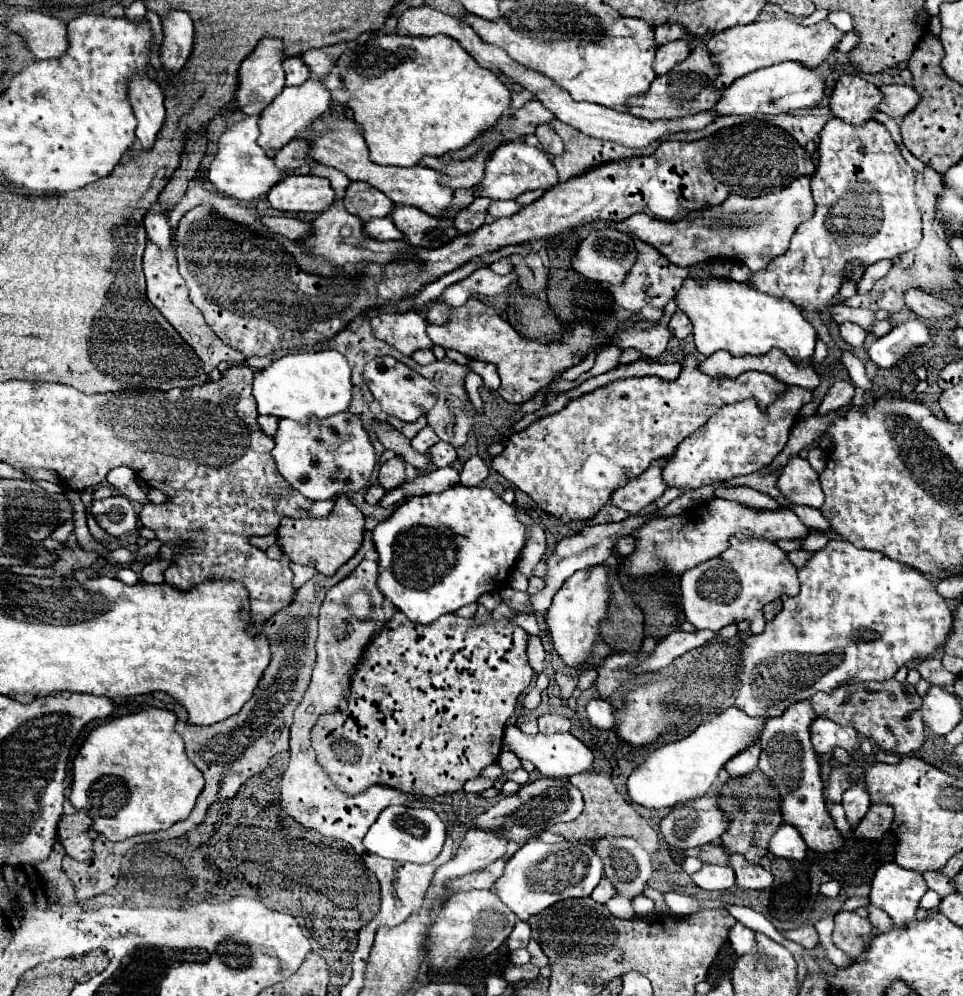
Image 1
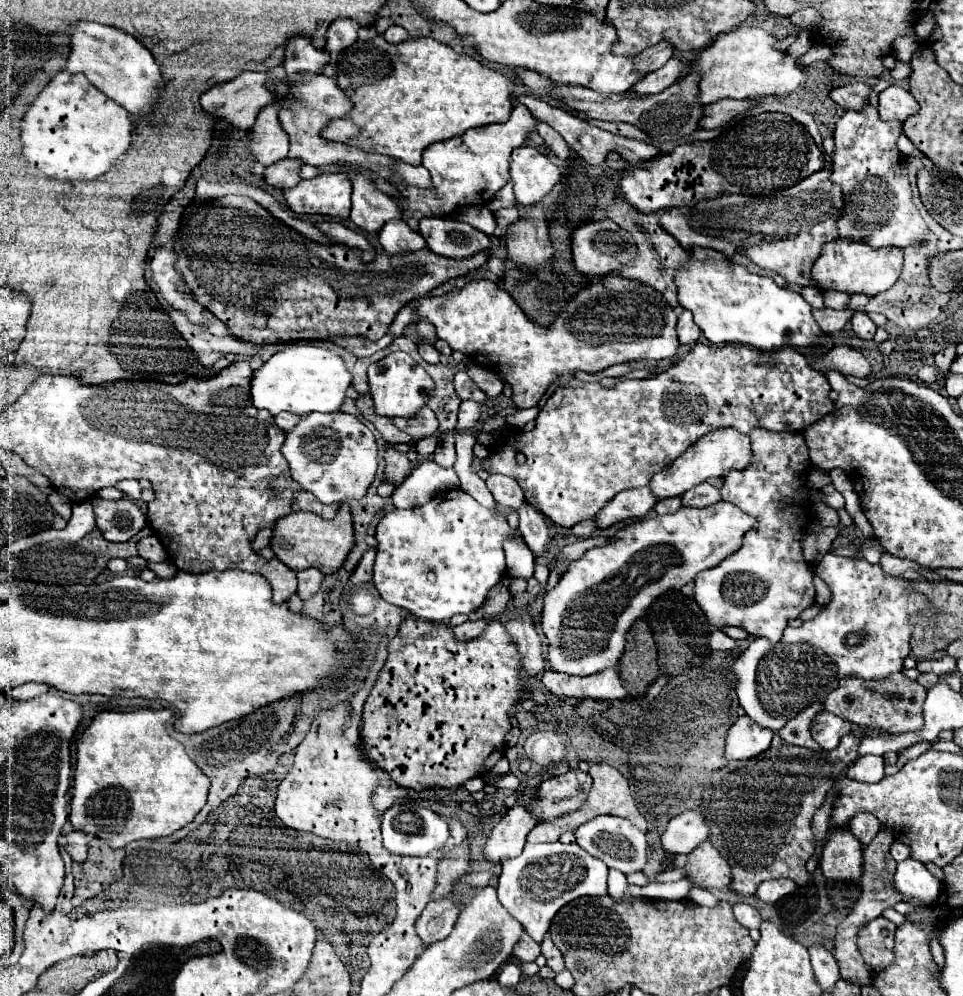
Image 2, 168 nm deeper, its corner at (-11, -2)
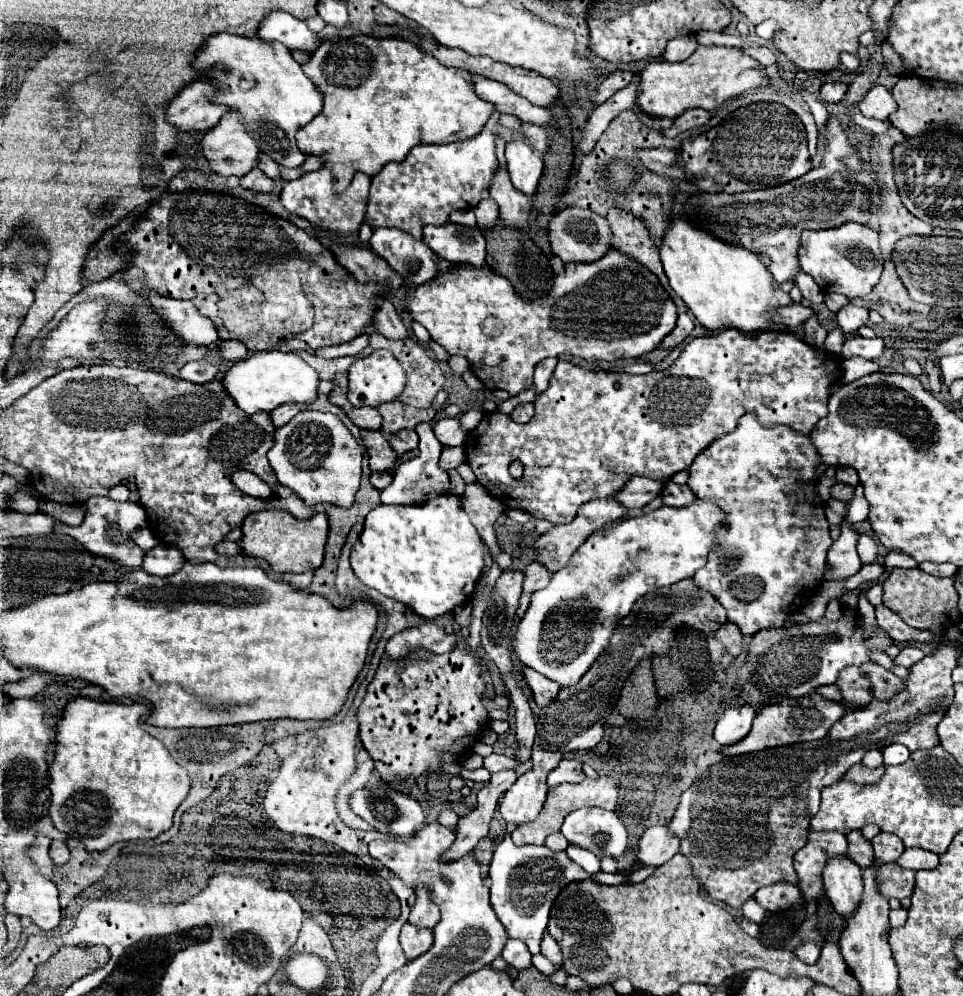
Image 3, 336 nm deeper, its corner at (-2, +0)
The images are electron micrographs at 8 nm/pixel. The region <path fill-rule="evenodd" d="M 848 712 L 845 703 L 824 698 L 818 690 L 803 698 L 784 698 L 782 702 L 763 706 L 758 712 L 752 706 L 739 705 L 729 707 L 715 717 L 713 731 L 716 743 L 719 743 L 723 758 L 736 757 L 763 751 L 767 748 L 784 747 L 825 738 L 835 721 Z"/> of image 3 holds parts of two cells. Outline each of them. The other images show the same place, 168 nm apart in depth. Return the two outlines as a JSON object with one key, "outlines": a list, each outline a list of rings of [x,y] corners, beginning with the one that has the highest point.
{"outlines":[[[[818,690],[812,691],[810,695],[805,695],[803,698],[784,698],[782,702],[771,703],[763,706],[762,710],[758,710],[747,736],[737,743],[732,743],[731,746],[721,746],[718,753],[723,758],[736,757],[767,748],[823,739],[833,723],[838,721],[845,712],[848,712],[848,709],[844,702],[824,698]]],[[[739,705],[739,707],[729,707],[715,717],[716,725],[713,731],[714,739],[720,746],[731,746],[743,737],[747,736],[756,711],[752,706]]]]}

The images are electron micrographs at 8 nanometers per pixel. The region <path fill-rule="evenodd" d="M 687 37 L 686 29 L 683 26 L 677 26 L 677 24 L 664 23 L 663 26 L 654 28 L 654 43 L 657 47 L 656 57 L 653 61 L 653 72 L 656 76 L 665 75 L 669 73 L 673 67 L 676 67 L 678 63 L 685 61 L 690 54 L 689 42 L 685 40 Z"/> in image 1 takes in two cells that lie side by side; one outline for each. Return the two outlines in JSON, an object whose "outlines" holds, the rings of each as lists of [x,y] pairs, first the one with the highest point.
{"outlines":[[[[664,23],[663,26],[654,28],[654,43],[656,47],[665,46],[670,41],[678,41],[687,37],[686,29],[677,24]]],[[[685,39],[670,41],[665,46],[656,49],[656,57],[653,61],[653,72],[656,76],[669,73],[678,63],[685,61],[689,57],[689,42]]]]}

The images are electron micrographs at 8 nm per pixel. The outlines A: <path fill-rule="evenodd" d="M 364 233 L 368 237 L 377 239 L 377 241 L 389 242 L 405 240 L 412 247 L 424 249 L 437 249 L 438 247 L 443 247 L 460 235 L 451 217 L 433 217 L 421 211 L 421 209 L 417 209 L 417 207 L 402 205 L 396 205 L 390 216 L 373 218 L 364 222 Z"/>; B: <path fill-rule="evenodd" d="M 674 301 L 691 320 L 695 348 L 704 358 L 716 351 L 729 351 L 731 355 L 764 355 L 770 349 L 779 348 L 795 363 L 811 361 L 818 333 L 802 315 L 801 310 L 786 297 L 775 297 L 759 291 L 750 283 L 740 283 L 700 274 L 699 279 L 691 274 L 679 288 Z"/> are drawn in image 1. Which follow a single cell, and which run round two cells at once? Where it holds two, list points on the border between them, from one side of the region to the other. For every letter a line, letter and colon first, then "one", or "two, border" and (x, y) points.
A: two, border (390, 216), (389, 218), (405, 239)
B: one

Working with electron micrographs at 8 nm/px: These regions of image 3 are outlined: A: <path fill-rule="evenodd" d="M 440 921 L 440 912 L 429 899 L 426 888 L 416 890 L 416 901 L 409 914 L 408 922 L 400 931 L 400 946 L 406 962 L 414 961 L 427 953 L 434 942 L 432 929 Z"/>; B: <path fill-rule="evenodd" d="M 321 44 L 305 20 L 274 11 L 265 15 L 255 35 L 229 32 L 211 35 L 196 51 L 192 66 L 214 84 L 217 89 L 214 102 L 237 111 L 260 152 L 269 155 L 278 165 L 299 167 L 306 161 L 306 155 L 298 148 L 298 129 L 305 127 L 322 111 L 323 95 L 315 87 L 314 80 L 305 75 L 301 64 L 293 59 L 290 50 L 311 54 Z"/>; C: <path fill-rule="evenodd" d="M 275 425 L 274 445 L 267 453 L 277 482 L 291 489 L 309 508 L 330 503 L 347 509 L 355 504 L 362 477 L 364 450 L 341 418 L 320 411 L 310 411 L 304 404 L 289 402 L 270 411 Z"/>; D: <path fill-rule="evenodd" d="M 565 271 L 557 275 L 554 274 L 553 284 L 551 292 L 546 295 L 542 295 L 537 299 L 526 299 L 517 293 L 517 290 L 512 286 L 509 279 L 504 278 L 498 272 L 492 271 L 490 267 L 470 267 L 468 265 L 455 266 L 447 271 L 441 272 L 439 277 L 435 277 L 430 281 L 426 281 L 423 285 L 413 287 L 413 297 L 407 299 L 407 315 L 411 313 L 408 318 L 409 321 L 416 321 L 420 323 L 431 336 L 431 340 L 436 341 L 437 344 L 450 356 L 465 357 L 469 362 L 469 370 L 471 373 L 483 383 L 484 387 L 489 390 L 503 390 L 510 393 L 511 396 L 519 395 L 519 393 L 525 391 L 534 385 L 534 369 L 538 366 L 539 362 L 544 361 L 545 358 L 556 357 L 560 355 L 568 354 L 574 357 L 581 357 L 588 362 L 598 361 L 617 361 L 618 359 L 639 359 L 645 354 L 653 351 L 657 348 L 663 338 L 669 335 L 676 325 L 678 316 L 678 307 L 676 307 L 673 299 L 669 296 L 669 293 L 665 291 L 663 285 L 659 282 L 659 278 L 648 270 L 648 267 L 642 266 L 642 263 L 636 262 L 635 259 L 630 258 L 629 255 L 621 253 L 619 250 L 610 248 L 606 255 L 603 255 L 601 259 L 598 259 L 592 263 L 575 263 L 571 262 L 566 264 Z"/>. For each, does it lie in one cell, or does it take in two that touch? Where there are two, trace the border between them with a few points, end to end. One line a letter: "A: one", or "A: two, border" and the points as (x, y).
A: two, border (408, 922), (420, 928), (431, 930)
B: two, border (255, 34), (264, 41), (277, 41), (289, 50)
C: two, border (304, 409), (301, 409), (288, 422), (276, 428)
D: one

